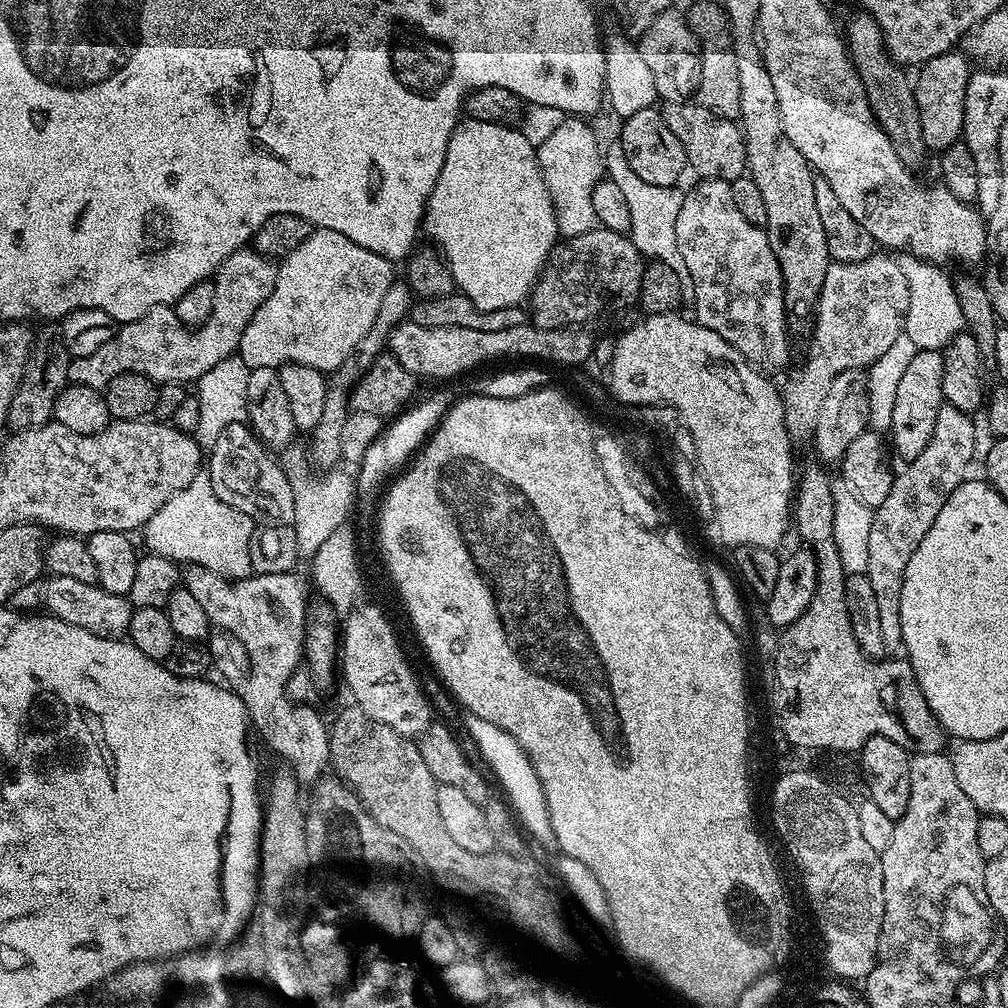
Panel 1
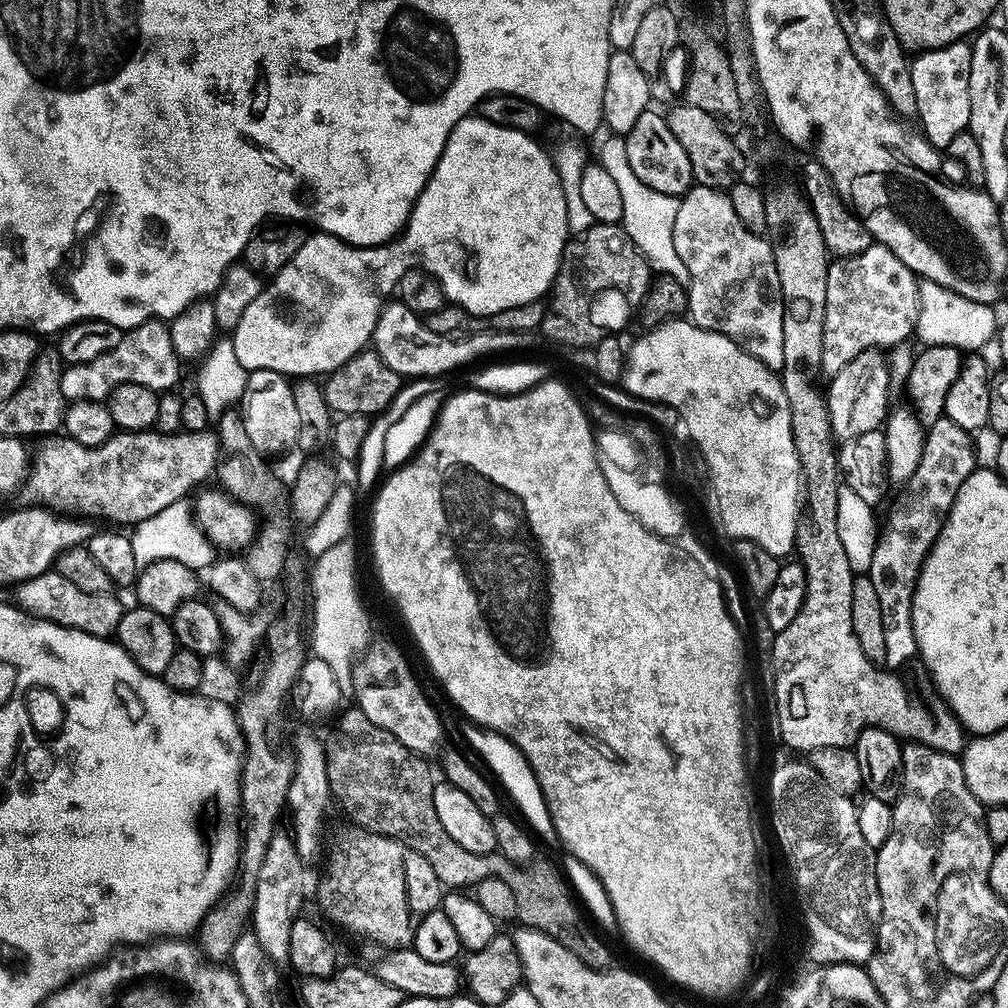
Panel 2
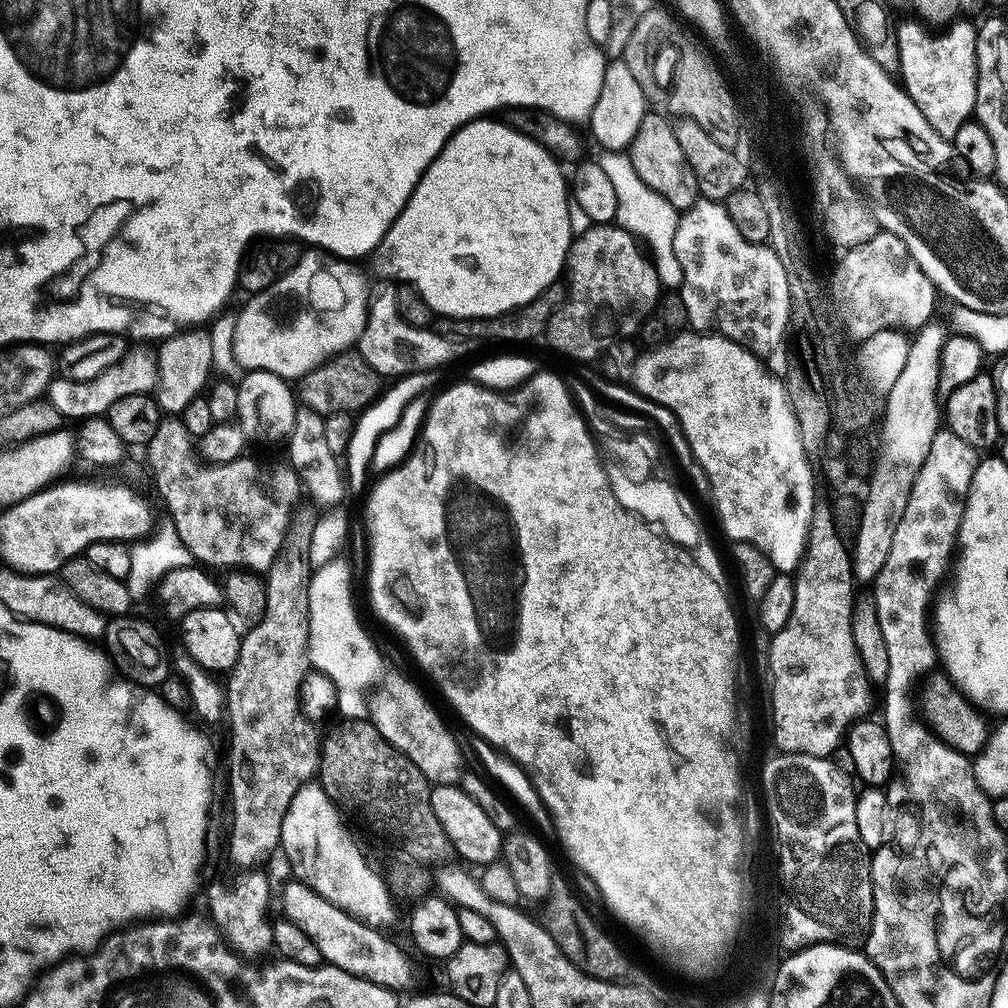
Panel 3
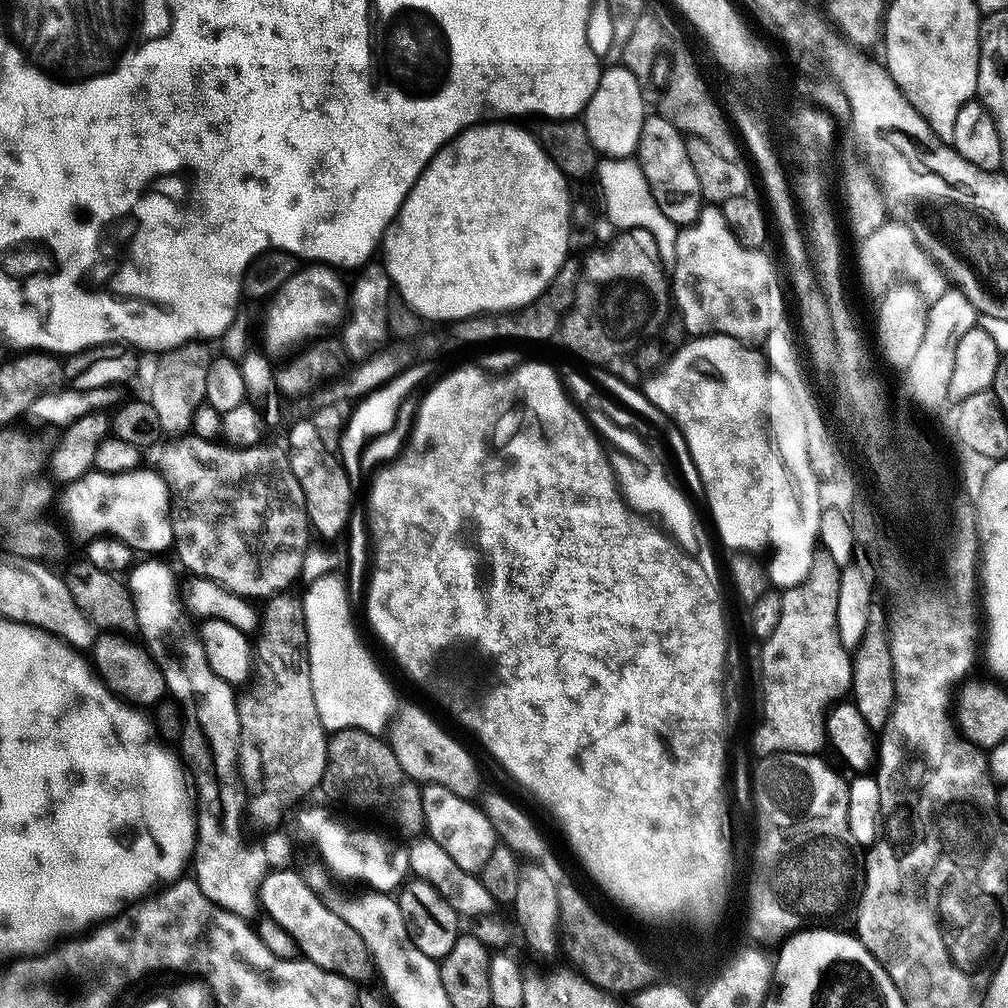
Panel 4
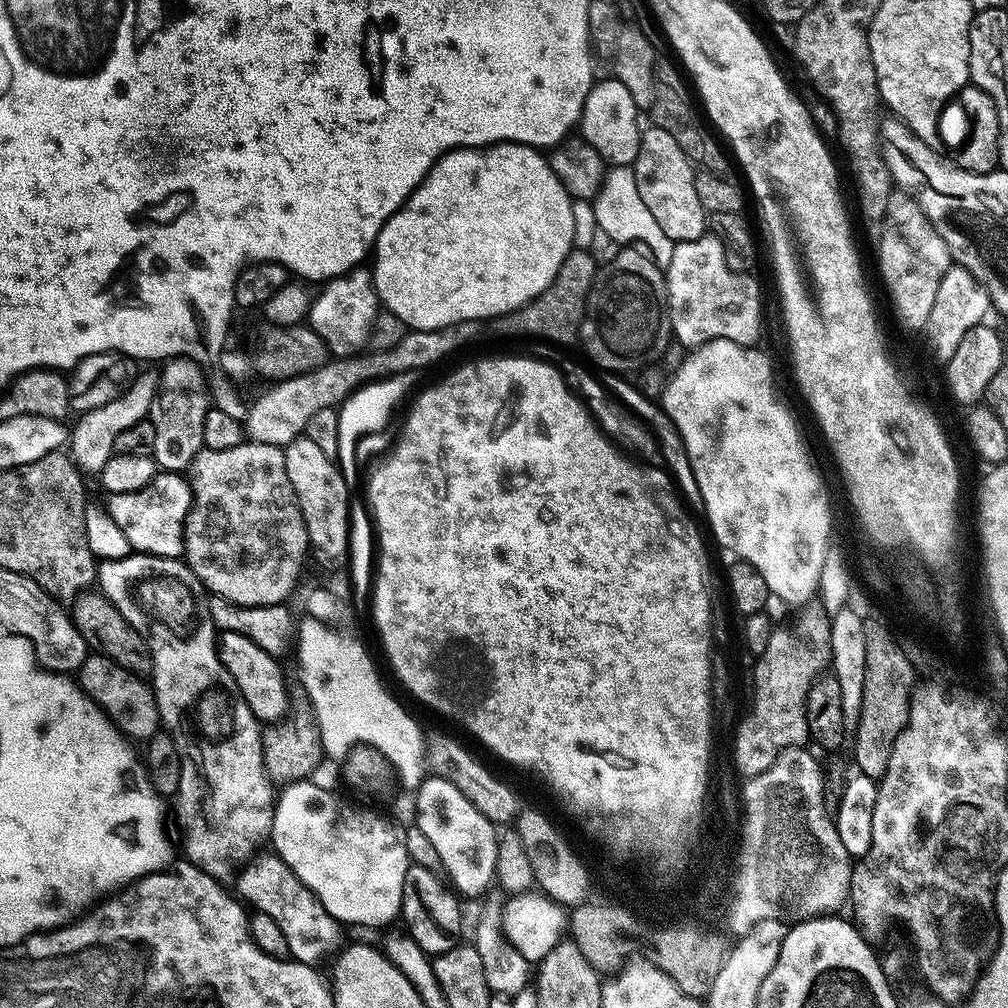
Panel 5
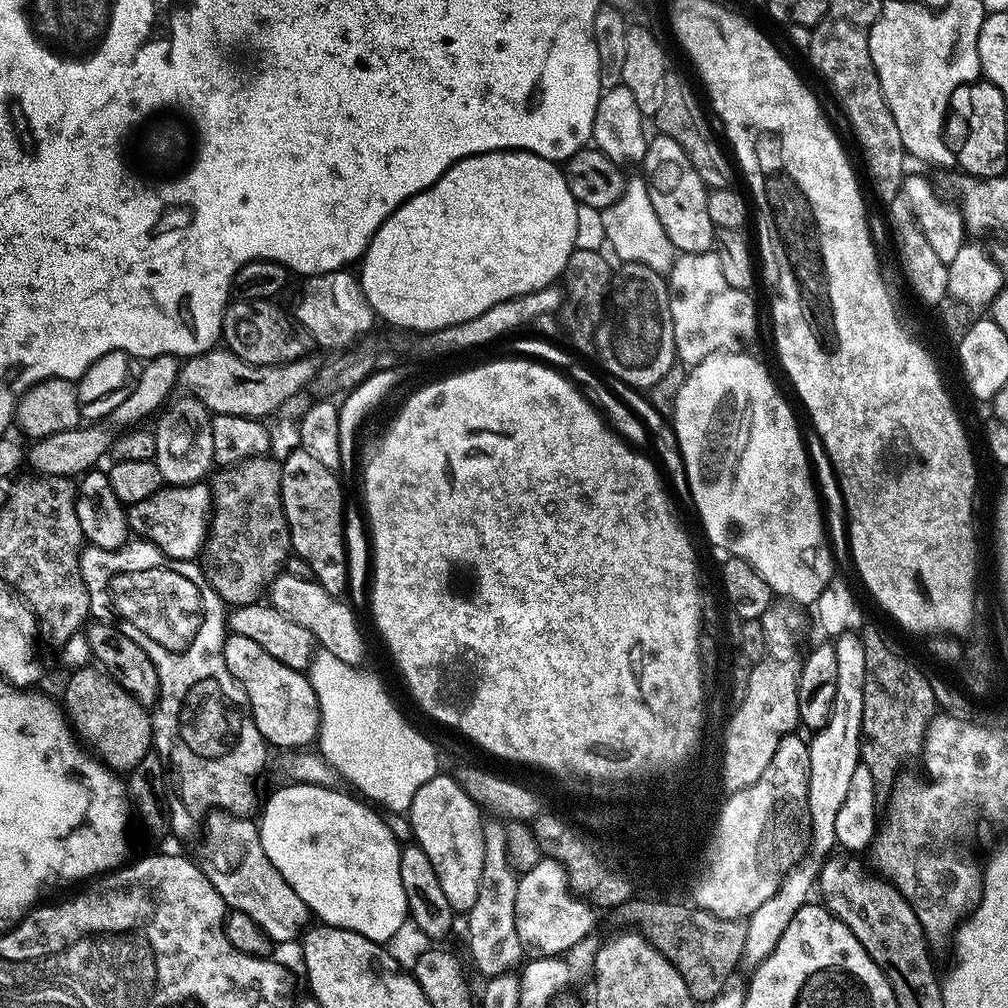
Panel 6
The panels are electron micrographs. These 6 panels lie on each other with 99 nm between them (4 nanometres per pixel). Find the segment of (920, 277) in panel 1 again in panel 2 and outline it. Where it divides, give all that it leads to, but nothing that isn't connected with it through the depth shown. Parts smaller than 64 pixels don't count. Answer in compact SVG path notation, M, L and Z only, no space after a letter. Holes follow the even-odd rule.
M920 280L920 309L916 315L914 329L915 339L920 339L921 345L937 344L938 346L954 346L965 353L972 354L977 350L984 350L988 343L995 341L998 336L998 319L996 320L996 308L991 304L979 304L970 302L970 298L962 298L962 294L954 294L954 290L946 290L929 280Z

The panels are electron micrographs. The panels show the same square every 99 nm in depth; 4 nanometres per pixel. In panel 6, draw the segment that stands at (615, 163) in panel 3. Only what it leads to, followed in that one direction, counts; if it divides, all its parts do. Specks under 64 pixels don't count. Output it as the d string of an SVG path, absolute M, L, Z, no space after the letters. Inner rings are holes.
M643 175L629 179L624 186L624 193L618 202L601 211L602 225L605 226L607 247L616 251L620 262L628 264L645 264L648 268L661 274L667 273L674 263L674 249L670 238L666 238L666 230L662 230L662 222L658 222L658 214L654 214L654 206L650 206L648 184Z

